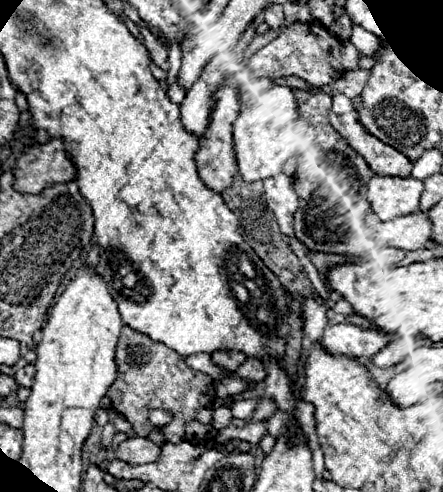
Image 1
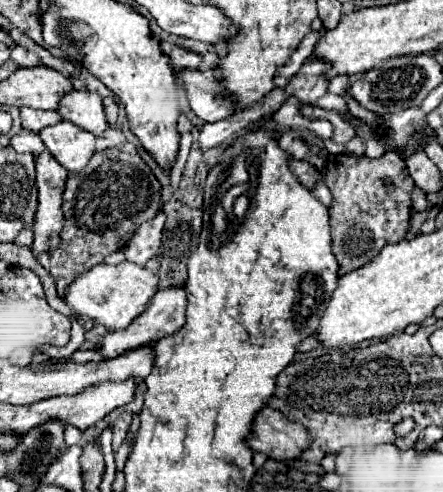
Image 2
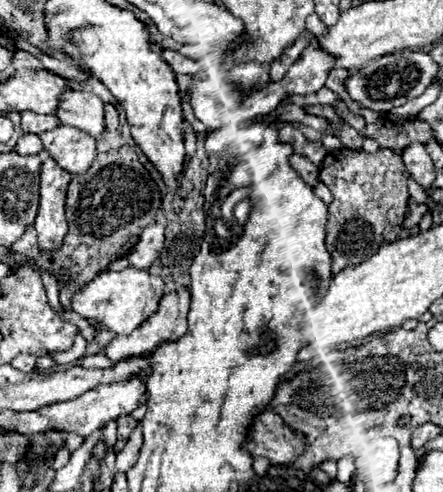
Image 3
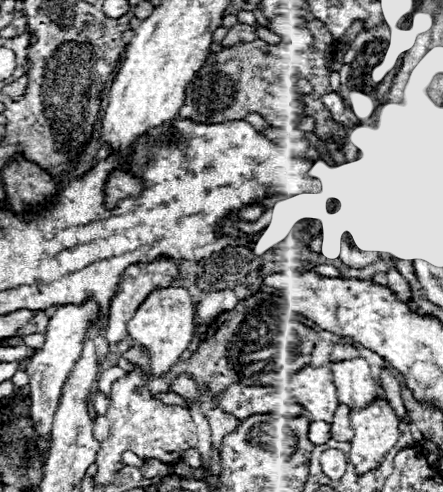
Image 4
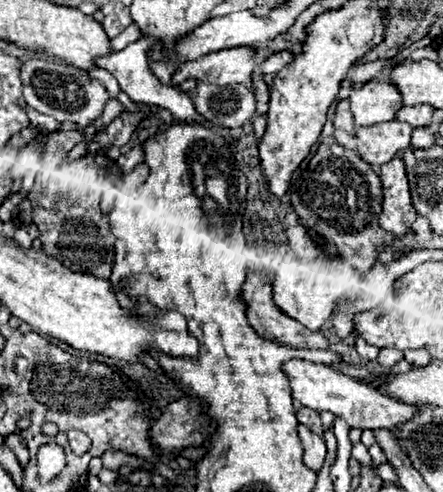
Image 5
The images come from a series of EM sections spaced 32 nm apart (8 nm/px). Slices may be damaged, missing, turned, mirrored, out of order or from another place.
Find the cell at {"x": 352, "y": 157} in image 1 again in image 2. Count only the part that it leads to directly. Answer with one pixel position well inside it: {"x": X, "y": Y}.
{"x": 104, "y": 203}

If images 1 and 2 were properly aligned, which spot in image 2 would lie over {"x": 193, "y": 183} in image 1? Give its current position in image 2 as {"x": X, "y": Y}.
{"x": 192, "y": 316}

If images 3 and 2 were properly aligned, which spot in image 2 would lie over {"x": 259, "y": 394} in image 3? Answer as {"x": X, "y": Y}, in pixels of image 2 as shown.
{"x": 257, "y": 389}

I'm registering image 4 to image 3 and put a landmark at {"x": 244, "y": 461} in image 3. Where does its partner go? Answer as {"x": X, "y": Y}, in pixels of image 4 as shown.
{"x": 1, "y": 207}

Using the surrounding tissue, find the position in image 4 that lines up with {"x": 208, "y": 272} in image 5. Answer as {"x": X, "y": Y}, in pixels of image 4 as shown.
{"x": 183, "y": 219}

